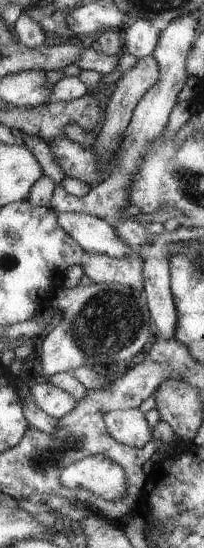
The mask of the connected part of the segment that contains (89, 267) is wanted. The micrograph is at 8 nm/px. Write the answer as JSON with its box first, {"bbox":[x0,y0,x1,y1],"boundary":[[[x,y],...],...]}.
{"bbox":[82,252,145,291],"boundary":[[[87,252],[82,266],[83,272],[94,283],[115,283],[136,291],[142,291],[145,286],[143,261],[140,257],[116,259]]]}

